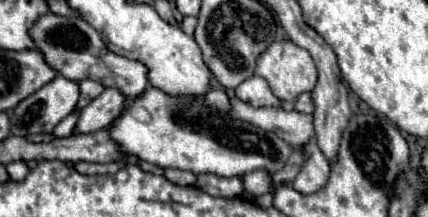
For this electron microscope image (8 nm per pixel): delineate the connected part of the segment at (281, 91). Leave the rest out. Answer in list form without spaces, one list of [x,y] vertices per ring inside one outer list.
[[[290,40],[274,42],[258,58],[256,74],[270,84],[270,90],[280,100],[294,102],[300,94],[312,92],[316,86],[316,66],[312,56]]]

